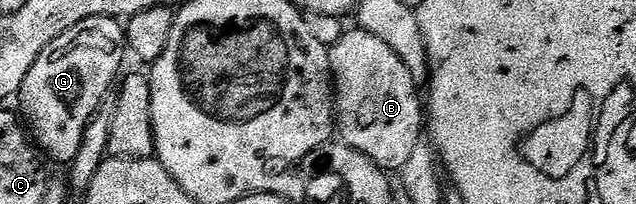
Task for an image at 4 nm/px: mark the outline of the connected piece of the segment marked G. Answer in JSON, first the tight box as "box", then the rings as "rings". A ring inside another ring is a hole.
{"box":[16,16,126,165],"rings":[[[92,16],[54,39],[40,53],[16,94],[21,118],[37,148],[63,165],[74,161],[86,125],[99,112],[126,58],[125,28],[115,17]],[[94,34],[100,35],[100,42]]]}

